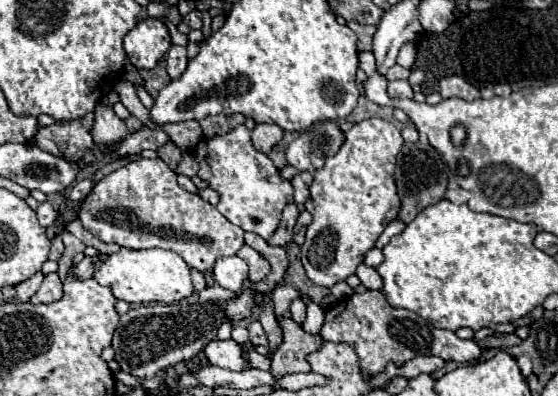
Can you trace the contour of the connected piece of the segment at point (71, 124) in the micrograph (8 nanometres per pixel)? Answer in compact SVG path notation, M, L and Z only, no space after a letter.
M91 111L91 115L85 115L83 119L69 119L53 123L49 127L39 127L31 143L35 143L39 149L51 155L77 161L83 157L85 149L95 145L89 133L93 127L93 117L95 113Z

